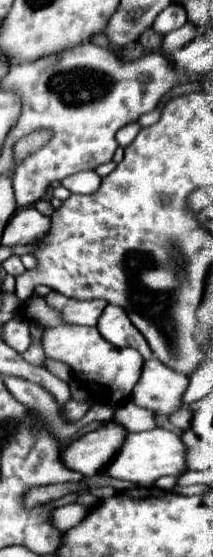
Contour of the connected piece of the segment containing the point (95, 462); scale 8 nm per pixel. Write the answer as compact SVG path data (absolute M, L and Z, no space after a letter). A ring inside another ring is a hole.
M111 421L103 427L99 427L97 431L91 431L75 441L71 441L67 447L61 449L59 459L67 469L85 469L79 471L85 477L95 475L99 471L105 469L105 465L109 463L109 459L113 457L113 451L117 451L117 447L121 447L121 439L125 437L125 429Z

